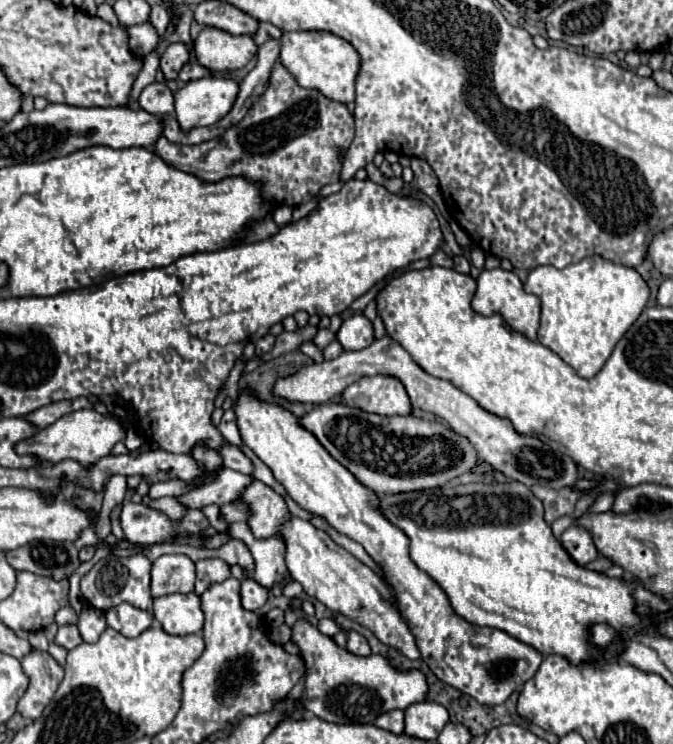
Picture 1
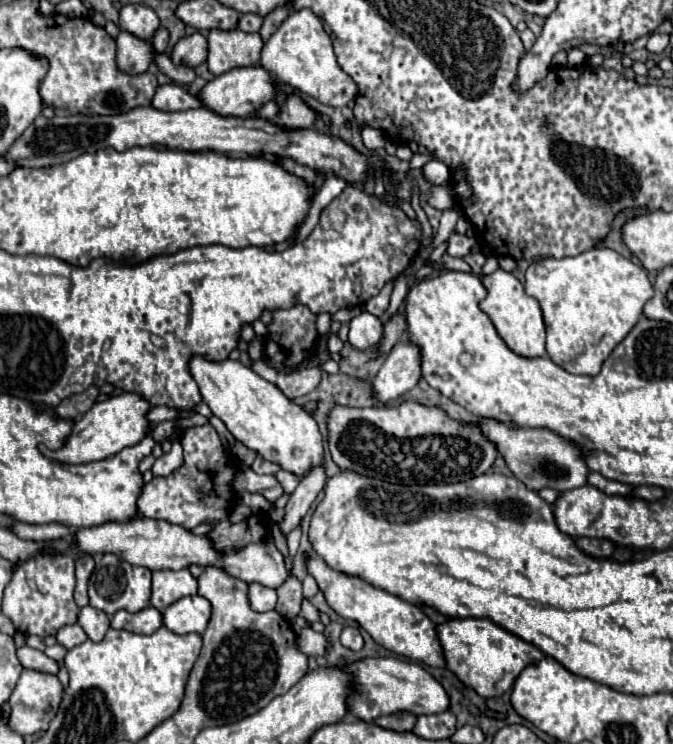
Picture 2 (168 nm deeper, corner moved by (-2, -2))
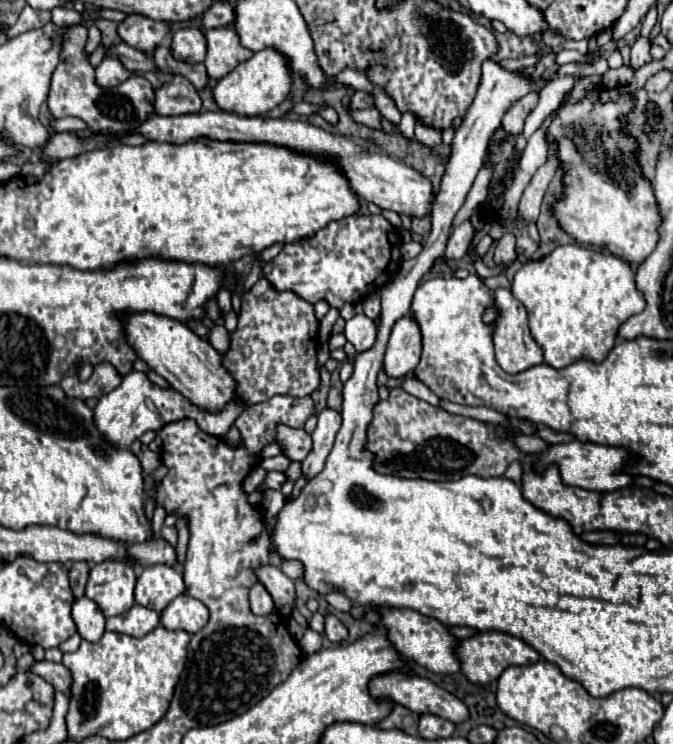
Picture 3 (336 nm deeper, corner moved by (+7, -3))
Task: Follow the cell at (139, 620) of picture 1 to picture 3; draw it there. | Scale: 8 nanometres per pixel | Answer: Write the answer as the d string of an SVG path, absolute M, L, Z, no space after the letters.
M134 604L128 612L118 614L114 618L106 620L106 630L128 634L128 636L144 636L150 630L154 630L160 624L160 614L144 608L140 604Z

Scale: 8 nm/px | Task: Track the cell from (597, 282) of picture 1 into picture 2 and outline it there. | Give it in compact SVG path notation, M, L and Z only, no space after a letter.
M601 247L577 257L541 259L525 273L525 291L541 305L547 327L547 355L579 375L597 375L603 361L633 329L643 305L653 297L647 273L631 259Z

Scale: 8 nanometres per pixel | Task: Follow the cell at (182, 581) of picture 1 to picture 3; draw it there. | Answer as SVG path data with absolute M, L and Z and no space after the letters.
M146 566L138 576L134 598L140 606L162 612L176 596L184 592L186 586L180 570L172 566Z

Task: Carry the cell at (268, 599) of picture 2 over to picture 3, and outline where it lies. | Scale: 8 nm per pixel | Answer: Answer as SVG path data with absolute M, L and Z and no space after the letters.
M260 582L254 584L250 590L250 606L252 606L252 612L260 614L260 616L268 616L274 612L272 596L268 594L268 590Z

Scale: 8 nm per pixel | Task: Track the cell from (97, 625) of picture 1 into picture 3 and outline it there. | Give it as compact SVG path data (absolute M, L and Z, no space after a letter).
M82 596L72 606L72 618L78 626L78 634L88 642L98 642L104 634L106 618L96 602Z

